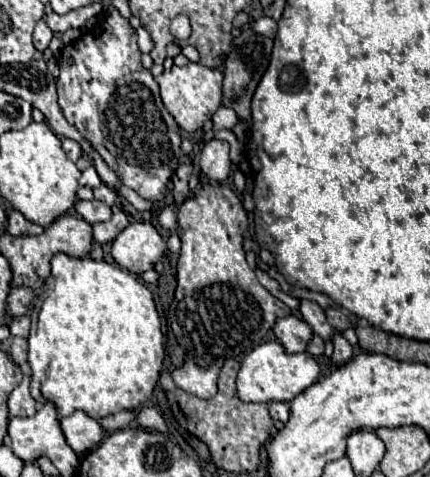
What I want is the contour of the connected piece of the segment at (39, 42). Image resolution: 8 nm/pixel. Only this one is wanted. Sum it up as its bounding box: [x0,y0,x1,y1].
[33,19,53,51]

